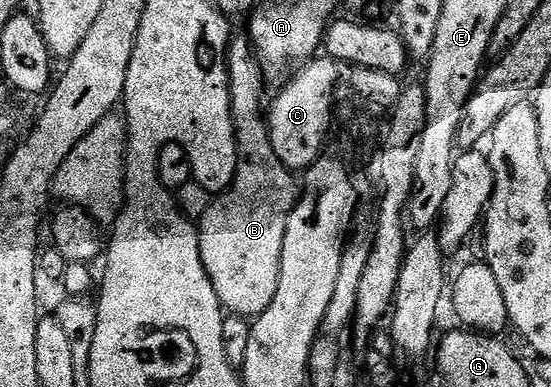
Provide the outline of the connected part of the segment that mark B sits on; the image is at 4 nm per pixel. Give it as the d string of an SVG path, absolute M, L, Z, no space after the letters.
M231 38L226 48L226 72L229 75L230 113L234 122L234 137L238 168L236 177L225 191L211 202L209 209L201 215L197 224L200 261L216 289L216 297L229 314L243 317L256 317L264 313L276 293L278 274L280 273L280 253L284 243L284 229L288 217L298 199L300 190L296 179L293 179L291 168L285 167L272 149L270 129L264 118L264 101L262 103L262 78L264 72L249 38Z

